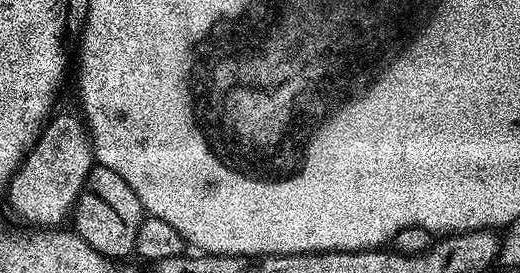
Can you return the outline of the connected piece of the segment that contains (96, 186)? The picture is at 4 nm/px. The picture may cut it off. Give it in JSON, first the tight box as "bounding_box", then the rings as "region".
{"bounding_box":[71,167,143,257],"region":[[[93,167],[79,194],[77,206],[71,213],[72,227],[83,238],[83,242],[87,242],[87,246],[99,250],[99,254],[104,256],[132,257],[135,234],[139,234],[142,219],[143,209],[135,190],[131,190],[131,186],[127,186],[127,182],[123,182],[123,178],[115,174],[115,170]]]}

